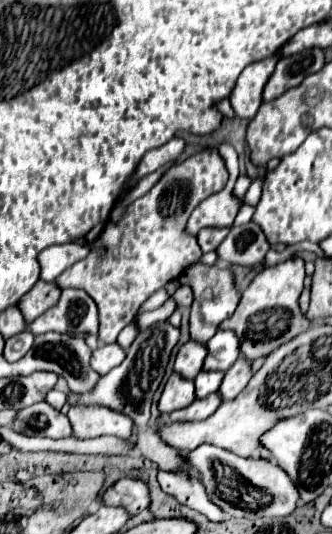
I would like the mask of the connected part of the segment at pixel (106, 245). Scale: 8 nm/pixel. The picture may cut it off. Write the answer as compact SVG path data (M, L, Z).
M204 149L178 165L172 165L144 197L126 207L126 213L118 223L108 221L102 235L90 245L86 259L58 275L58 287L84 289L94 301L98 301L102 343L116 341L118 333L132 323L140 305L168 283L168 275L178 277L182 269L200 261L202 252L215 251L226 238L230 228L206 227L199 231L197 238L185 232L194 207L202 199L222 191L226 181L228 171L216 149Z

